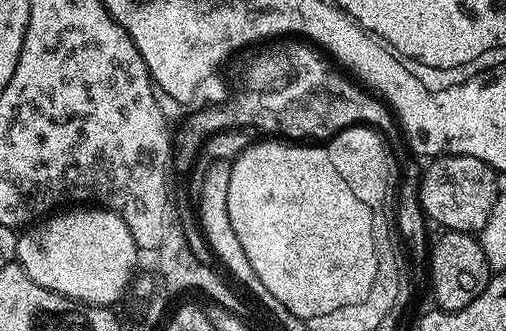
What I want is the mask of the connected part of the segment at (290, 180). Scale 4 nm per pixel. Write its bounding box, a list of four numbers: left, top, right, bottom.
[229,140,377,314]

